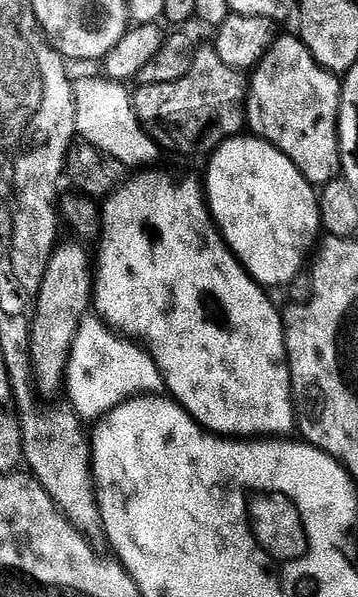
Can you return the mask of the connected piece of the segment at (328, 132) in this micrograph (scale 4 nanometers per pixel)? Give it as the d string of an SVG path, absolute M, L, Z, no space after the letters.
M278 36L275 37L274 45L271 46L269 54L258 63L256 69L253 71L252 77L249 79L246 121L249 129L253 131L257 137L263 138L265 142L270 142L277 150L284 152L284 156L288 156L288 160L292 160L292 164L296 164L296 168L300 168L300 172L314 187L321 188L327 186L329 182L335 181L335 179L342 174L342 149L338 146L338 113L340 112L341 103L342 82L340 81L339 75L331 74L330 71L325 70L325 68L314 59L310 49L302 43L301 37L282 38L282 36Z

